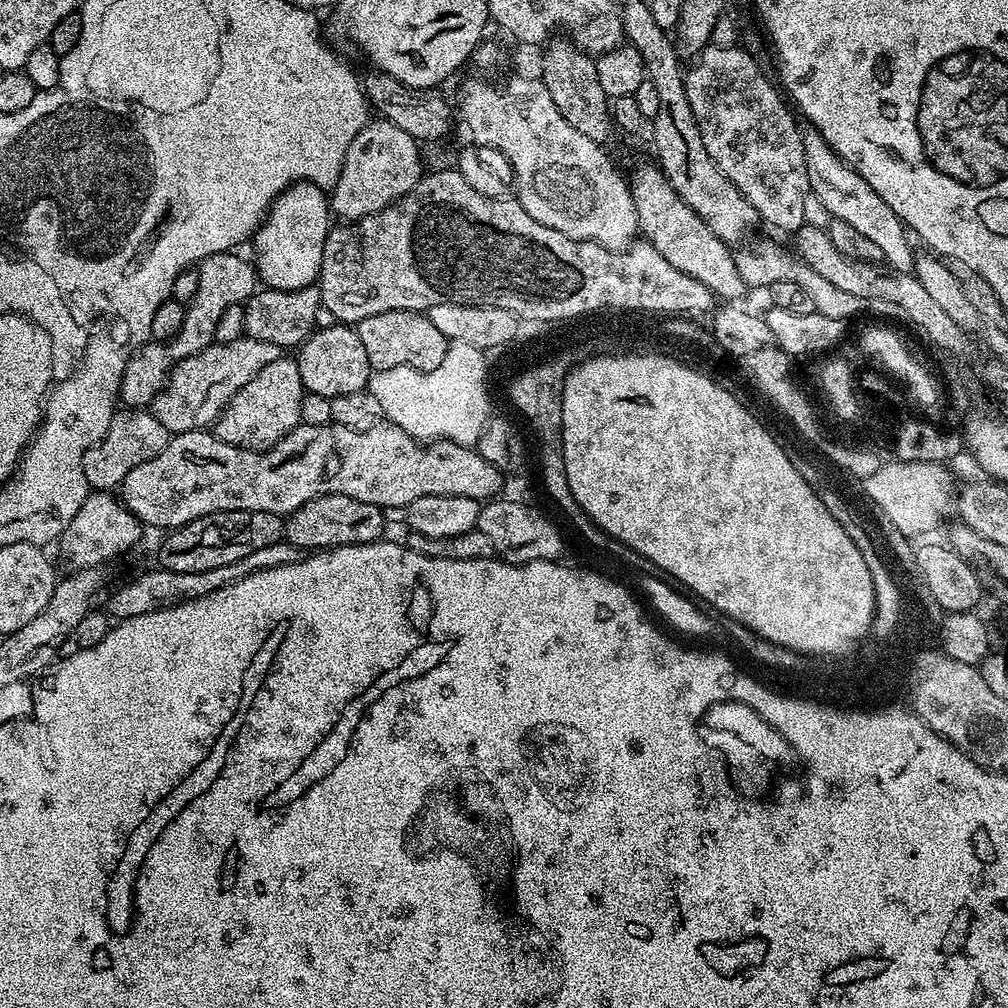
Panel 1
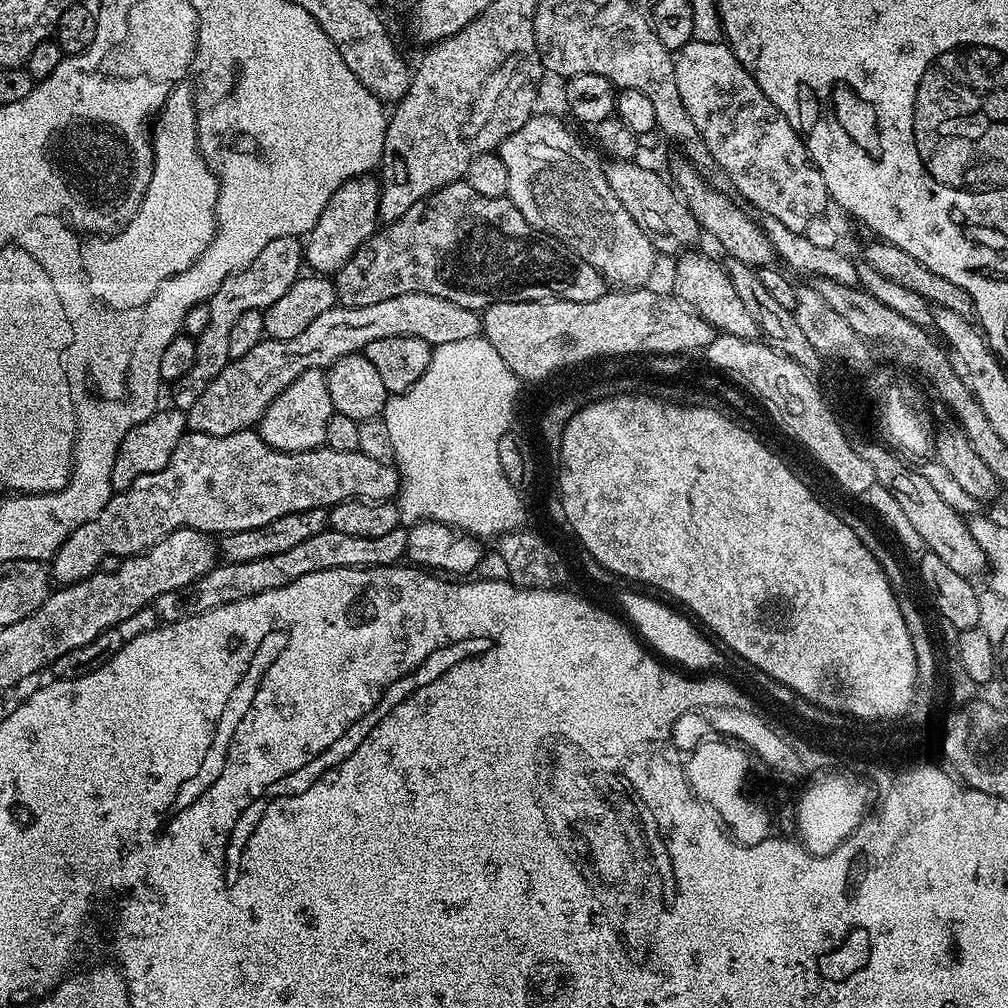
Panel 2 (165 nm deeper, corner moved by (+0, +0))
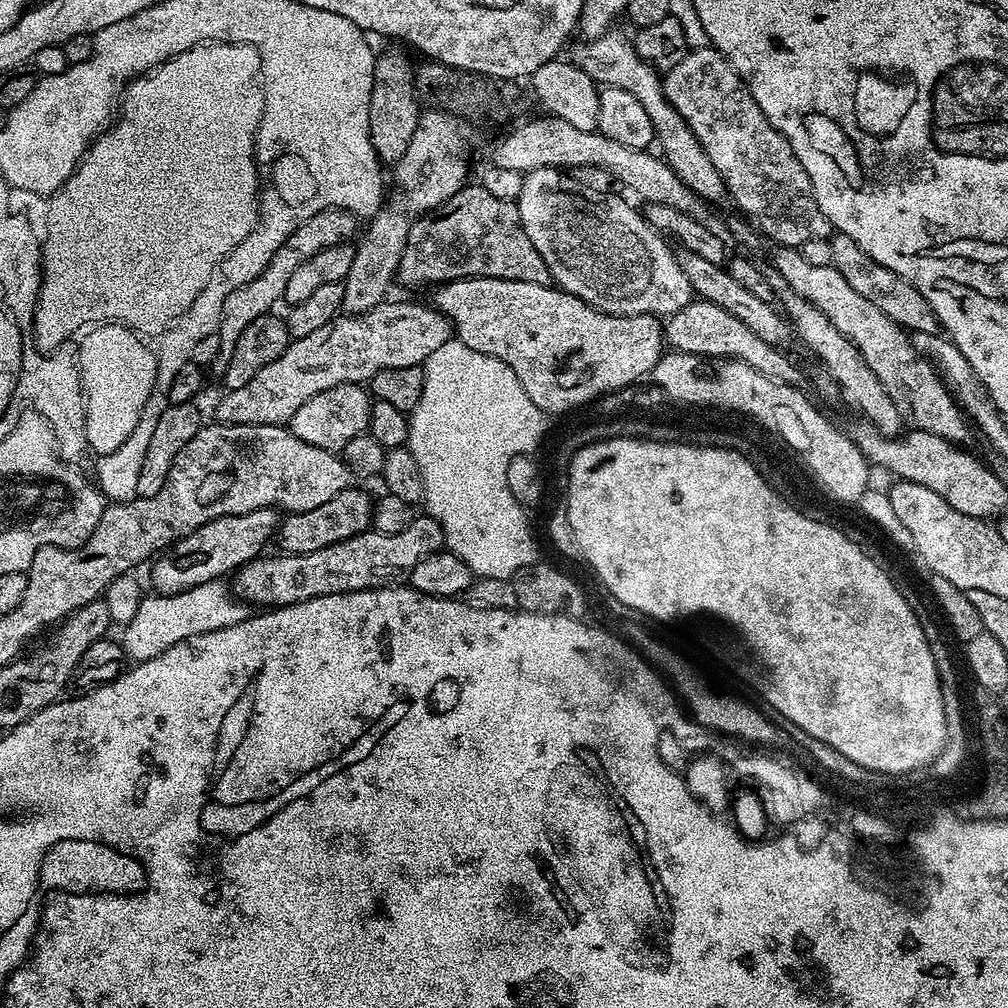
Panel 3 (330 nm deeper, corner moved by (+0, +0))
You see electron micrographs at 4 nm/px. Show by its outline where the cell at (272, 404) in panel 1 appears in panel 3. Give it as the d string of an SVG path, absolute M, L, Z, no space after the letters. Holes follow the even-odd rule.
M343 384L322 390L314 394L310 402L302 402L302 406L298 406L290 421L292 433L302 438L302 442L310 442L310 446L318 446L327 452L343 453L350 438L367 433L372 402L373 397L364 384Z

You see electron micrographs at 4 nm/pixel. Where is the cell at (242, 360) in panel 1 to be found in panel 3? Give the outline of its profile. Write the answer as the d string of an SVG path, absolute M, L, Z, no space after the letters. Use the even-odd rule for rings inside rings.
M404 300L385 302L364 312L361 316L341 314L326 326L314 330L314 334L295 337L270 366L264 366L246 382L246 386L238 386L224 392L222 402L218 406L215 419L222 424L279 424L287 425L298 406L302 402L310 402L314 394L322 390L330 390L343 384L364 384L371 382L374 374L382 370L392 370L402 366L423 365L424 361L438 350L447 340L453 339L452 324L447 316L437 310L431 303L407 304Z

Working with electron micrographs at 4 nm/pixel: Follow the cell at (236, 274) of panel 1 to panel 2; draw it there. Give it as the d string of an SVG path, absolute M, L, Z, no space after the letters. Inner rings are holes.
M297 237L274 238L274 242L270 242L270 246L266 246L266 250L262 250L262 254L258 254L258 258L254 258L254 262L250 262L248 268L243 268L233 276L227 276L222 286L218 286L210 301L210 326L206 326L206 330L202 330L202 334L195 337L194 366L190 366L189 373L176 381L171 389L171 403L181 412L186 414L190 406L194 406L198 398L202 398L202 390L206 390L206 386L210 386L210 382L214 382L214 378L218 378L218 374L222 374L222 370L228 364L230 330L234 321L246 310L263 310L278 302L278 298L282 298L282 294L286 294L286 290L290 290L290 286L294 286L294 282L300 279L303 258L304 250Z

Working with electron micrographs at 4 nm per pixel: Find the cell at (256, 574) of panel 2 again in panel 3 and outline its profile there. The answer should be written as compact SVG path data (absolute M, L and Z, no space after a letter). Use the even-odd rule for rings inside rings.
M421 514L421 516L417 515L413 518L410 526L406 526L406 530L402 530L398 534L382 534L375 530L369 530L354 538L346 538L346 542L334 542L334 546L322 546L322 550L314 550L314 554L298 554L297 556L261 554L255 560L250 560L236 569L231 577L233 580L232 584L230 583L230 588L237 600L241 602L253 600L254 603L260 604L256 606L265 606L270 610L306 602L310 598L318 598L326 594L342 594L343 592L357 592L371 588L394 588L403 585L409 579L414 566L418 566L418 562L422 562L422 558L441 551L444 547L442 526L433 516Z

